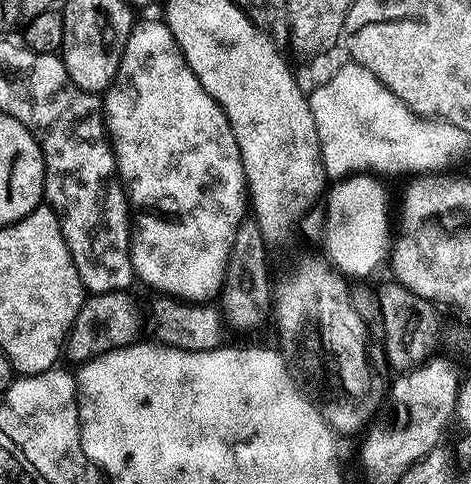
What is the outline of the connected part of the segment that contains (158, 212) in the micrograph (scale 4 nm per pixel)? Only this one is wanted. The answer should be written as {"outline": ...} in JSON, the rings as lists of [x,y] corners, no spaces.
{"outline":[[[146,20],[135,23],[132,34],[128,38],[128,46],[124,46],[124,58],[120,62],[120,70],[110,87],[104,93],[104,111],[106,114],[106,128],[110,138],[114,157],[118,163],[118,175],[128,184],[128,199],[137,211],[132,216],[132,239],[130,241],[130,257],[134,267],[134,275],[139,281],[143,280],[150,288],[156,288],[157,293],[167,294],[169,297],[179,298],[187,302],[210,302],[222,291],[222,284],[226,281],[226,264],[230,261],[232,242],[236,238],[236,226],[244,219],[244,206],[248,202],[246,190],[246,175],[240,158],[240,146],[236,146],[236,134],[232,134],[232,126],[220,110],[220,106],[210,97],[208,90],[200,86],[196,74],[188,66],[176,38],[168,30],[168,26],[161,20]]]}

